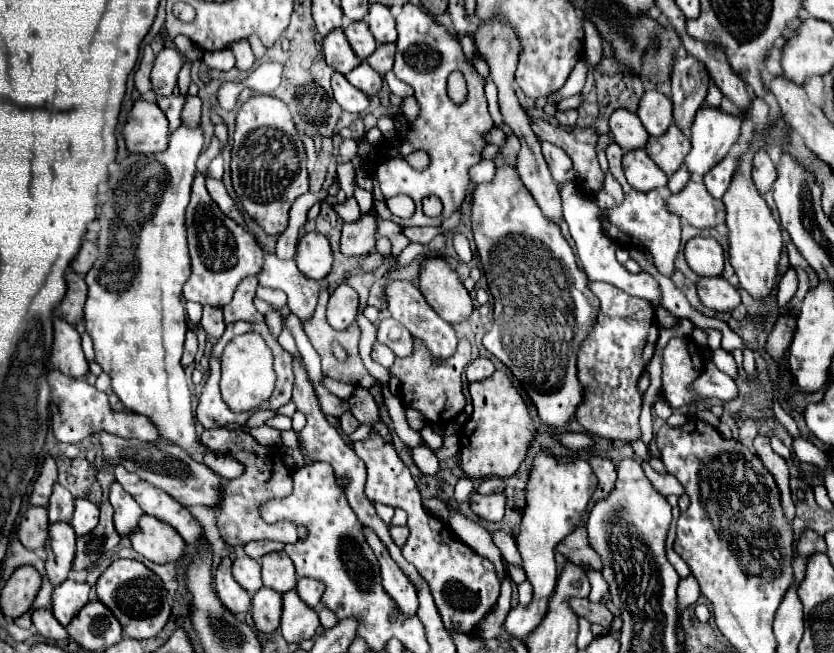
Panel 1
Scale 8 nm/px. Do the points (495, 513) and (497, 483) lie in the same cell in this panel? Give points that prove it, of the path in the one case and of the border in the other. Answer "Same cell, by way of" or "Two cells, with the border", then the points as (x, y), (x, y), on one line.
Two cells, with the border (476, 491), (478, 492), (478, 494), (482, 494), (483, 496), (503, 492)

